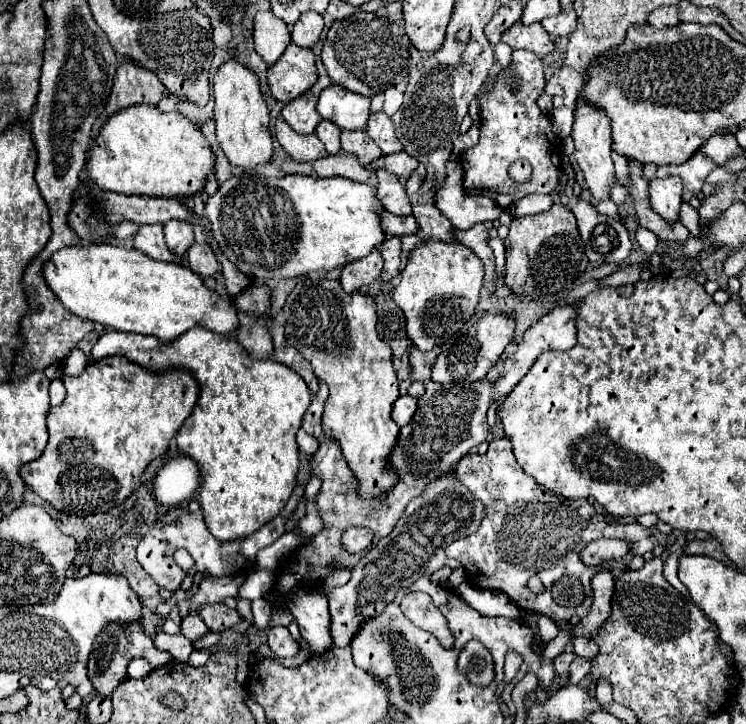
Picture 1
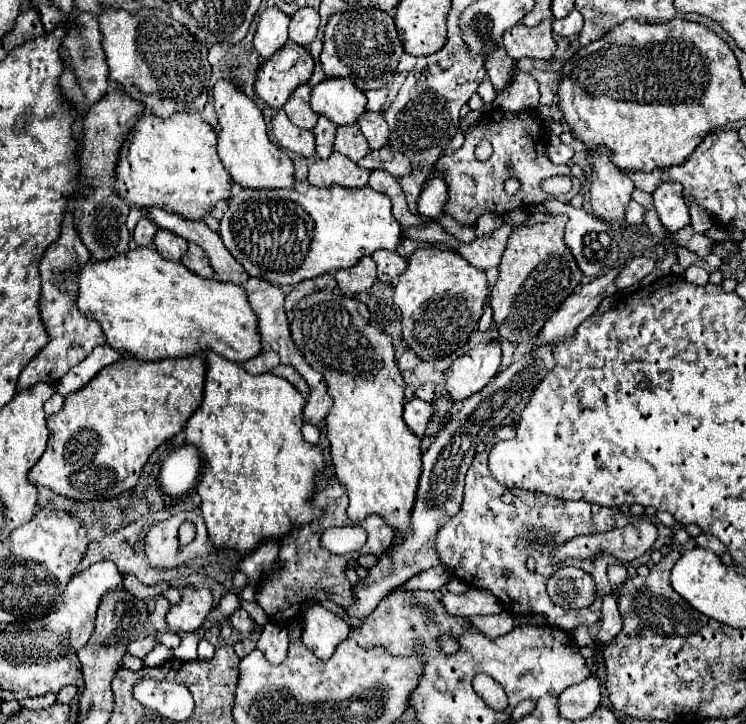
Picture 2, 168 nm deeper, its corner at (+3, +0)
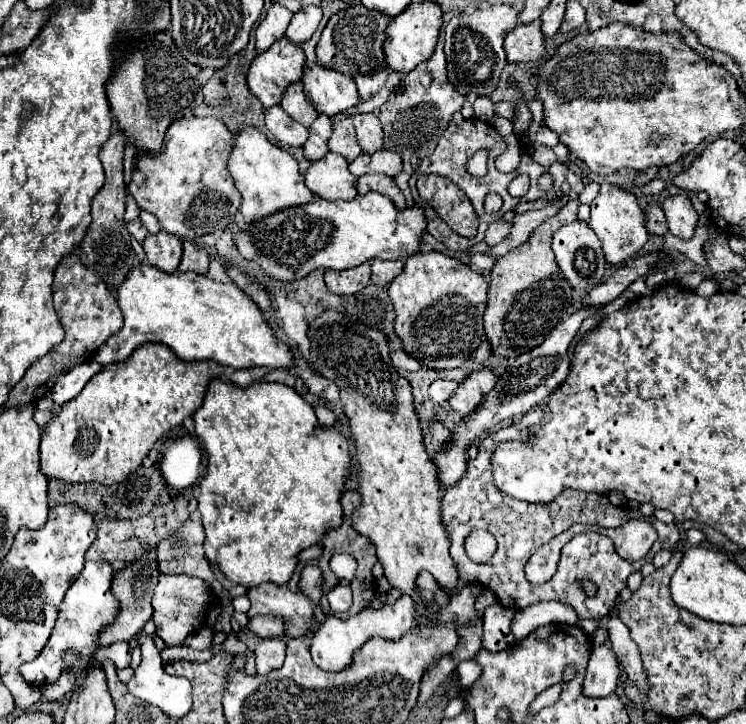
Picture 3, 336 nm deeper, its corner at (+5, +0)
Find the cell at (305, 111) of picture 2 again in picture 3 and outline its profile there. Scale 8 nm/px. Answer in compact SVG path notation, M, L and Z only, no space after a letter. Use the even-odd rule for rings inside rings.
M292 83L284 97L282 97L282 109L298 123L302 123L304 127L310 127L314 123L314 119L318 117L316 109L310 105L310 101L304 97L304 89L302 83Z

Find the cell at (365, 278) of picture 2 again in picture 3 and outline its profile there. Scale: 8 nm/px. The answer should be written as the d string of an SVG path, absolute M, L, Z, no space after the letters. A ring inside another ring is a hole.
M362 263L346 271L326 271L324 281L336 295L354 295L370 283L370 263Z

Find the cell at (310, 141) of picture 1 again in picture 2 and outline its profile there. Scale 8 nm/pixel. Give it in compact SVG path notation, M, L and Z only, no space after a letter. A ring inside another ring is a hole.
M278 109L276 115L272 117L272 133L278 139L278 145L282 149L294 151L294 153L304 155L304 157L314 155L314 147L316 147L314 145L314 133L292 125L282 109Z

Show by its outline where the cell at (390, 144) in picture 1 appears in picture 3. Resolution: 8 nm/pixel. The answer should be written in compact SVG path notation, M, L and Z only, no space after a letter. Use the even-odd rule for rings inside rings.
M358 113L352 117L358 143L364 153L376 153L382 149L382 127L374 113Z

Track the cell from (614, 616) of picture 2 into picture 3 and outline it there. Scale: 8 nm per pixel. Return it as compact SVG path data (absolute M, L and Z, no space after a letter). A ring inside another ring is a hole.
M610 617L610 621L608 621L608 639L610 639L612 651L620 659L626 675L632 681L636 681L636 685L640 689L646 689L646 675L642 669L642 659L638 655L638 647L630 637L628 627L618 617Z

